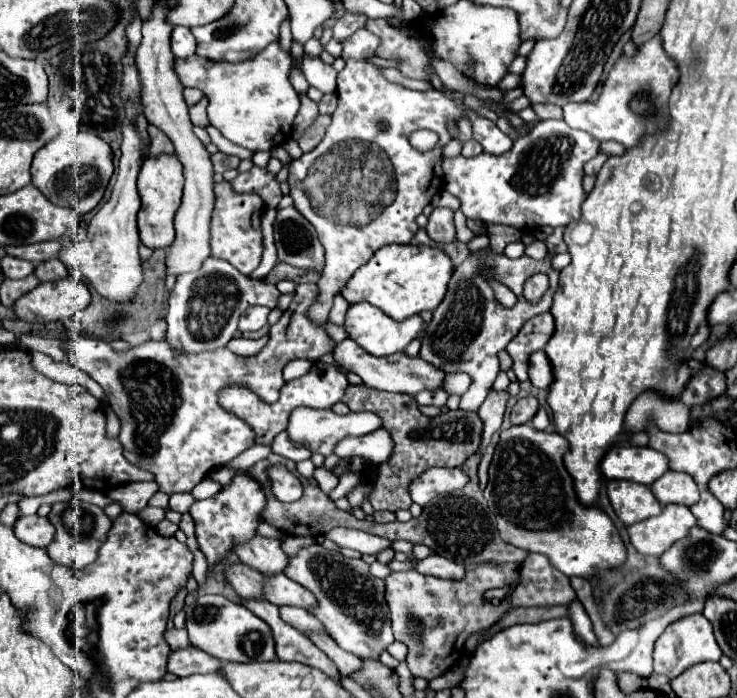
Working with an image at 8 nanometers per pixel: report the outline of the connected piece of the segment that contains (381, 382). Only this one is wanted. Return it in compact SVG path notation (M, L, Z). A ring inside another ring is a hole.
M347 338L343 342L339 342L339 344L335 344L333 358L343 370L355 372L357 376L361 376L365 386L375 388L375 390L385 390L385 392L403 392L403 394L415 396L421 390L437 390L437 388L441 388L443 376L445 376L439 368L435 368L433 364L425 362L419 356L411 358L405 352L397 352L395 356L377 358L377 356L371 356L367 350L359 348L353 340L347 340Z

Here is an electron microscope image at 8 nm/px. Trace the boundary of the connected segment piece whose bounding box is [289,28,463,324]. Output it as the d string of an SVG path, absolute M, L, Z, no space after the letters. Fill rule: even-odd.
M365 28L357 30L353 36L349 36L349 38L343 40L341 58L345 60L345 68L337 74L337 100L339 100L339 102L337 102L337 110L335 110L333 116L331 116L331 124L329 124L329 128L327 128L327 134L325 134L325 138L319 142L319 146L317 146L315 150L303 154L299 160L293 160L293 164L291 164L291 168L289 168L289 186L291 186L291 196L293 196L293 200L295 200L295 208L299 208L299 212L303 212L303 216L307 216L307 220L311 220L311 224L315 224L315 230L319 232L319 240L321 240L321 244L323 244L323 248L325 248L325 270L323 270L323 276L321 276L319 282L317 282L319 294L317 294L315 304L313 304L313 306L309 308L309 312L307 312L307 316L309 316L315 324L325 324L325 322L327 322L329 310L331 310L331 306L333 306L333 296L347 284L347 280L349 280L363 264L369 262L369 258L373 256L373 252L375 252L377 248L381 248L381 246L385 246L385 244L397 244L397 242L399 242L399 244L409 244L409 242L411 242L411 238L413 238L415 232L419 230L415 218L423 212L423 208L431 202L431 198L443 190L441 150L443 150L443 146L451 140L451 136L449 136L449 132L447 132L447 128L445 128L445 122L447 122L447 118L459 120L461 114L463 114L463 110L461 110L459 106L455 106L449 98L445 98L445 96L443 96L441 92L437 92L437 90L417 92L417 90L409 90L409 88L405 88L405 86L401 86L401 84L389 82L389 80L383 76L383 68L371 62L371 58L375 56L375 50L379 48L379 42L381 42L381 40L379 40L375 34L371 34L369 30L365 30ZM415 130L431 130L431 132L435 132L435 134L439 136L437 146L435 146L433 150L427 150L427 152L421 152L421 150L413 148L413 146L409 144L409 136L411 136Z

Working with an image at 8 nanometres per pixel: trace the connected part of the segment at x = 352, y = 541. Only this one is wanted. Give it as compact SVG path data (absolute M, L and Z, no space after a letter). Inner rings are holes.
M333 528L323 534L325 538L333 540L341 548L353 548L361 554L379 554L385 548L391 548L391 542L387 538L379 538L373 534L365 534L359 530L347 530L347 528Z

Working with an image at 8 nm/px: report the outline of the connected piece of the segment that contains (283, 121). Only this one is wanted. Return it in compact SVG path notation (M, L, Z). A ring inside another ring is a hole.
M279 42L269 44L259 54L243 62L209 60L197 54L189 58L175 58L175 74L185 88L199 88L209 100L207 116L227 140L251 152L273 150L281 146L291 134L293 118L299 108L299 98L291 86L289 74L293 58Z

